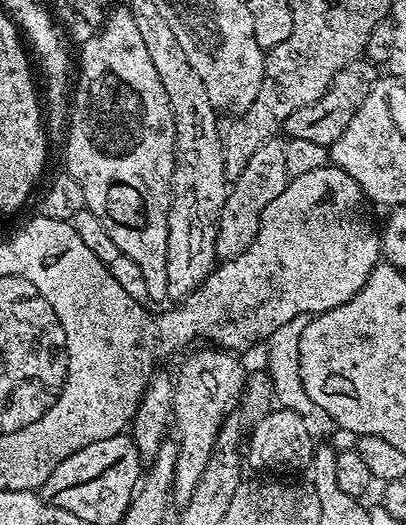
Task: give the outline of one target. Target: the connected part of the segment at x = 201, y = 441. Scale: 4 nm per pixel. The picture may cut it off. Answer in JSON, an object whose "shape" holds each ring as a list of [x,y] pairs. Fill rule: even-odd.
{"shape":[[[194,353],[194,359],[188,365],[182,366],[184,371],[176,371],[180,385],[174,385],[172,418],[172,437],[178,446],[172,497],[178,503],[192,499],[192,491],[196,491],[196,483],[200,483],[200,475],[204,475],[204,467],[212,455],[216,435],[231,412],[230,404],[233,406],[242,396],[248,374],[247,367],[241,365],[241,360],[237,356],[233,359],[218,359],[216,355]],[[202,375],[210,375],[210,389]]]}

